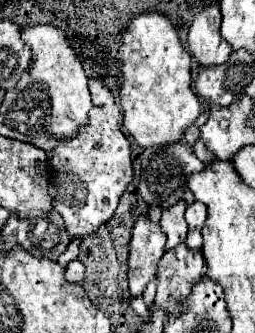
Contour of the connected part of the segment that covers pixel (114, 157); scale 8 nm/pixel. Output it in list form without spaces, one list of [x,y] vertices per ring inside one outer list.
[[[91,80],[89,92],[93,98],[93,108],[89,110],[87,124],[79,126],[73,140],[67,140],[53,152],[47,152],[51,162],[49,192],[53,196],[53,210],[63,216],[65,228],[73,238],[87,236],[105,224],[113,216],[119,198],[127,190],[127,184],[133,180],[131,146],[119,128],[121,110],[103,80]]]

